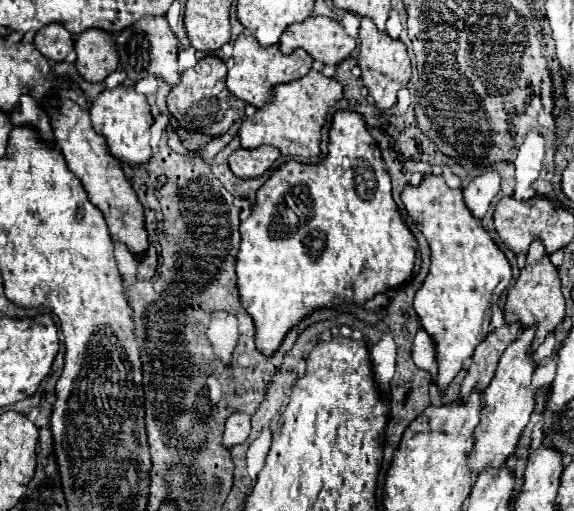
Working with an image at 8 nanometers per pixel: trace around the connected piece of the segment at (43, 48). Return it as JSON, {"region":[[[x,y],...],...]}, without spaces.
{"region":[[[48,23],[48,27],[36,31],[34,45],[44,57],[54,61],[64,61],[68,53],[74,49],[74,39],[68,35],[68,31],[64,31],[64,27]]]}

